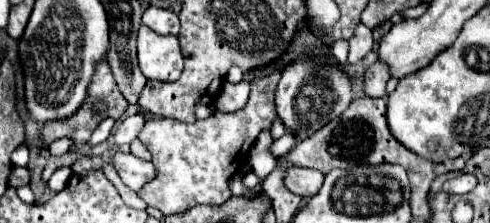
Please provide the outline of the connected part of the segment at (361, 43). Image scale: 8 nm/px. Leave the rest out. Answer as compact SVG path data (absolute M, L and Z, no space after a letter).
M360 24L354 32L354 36L350 38L350 52L348 52L348 62L356 64L358 60L362 60L374 46L374 36L372 30L366 28L364 24Z

